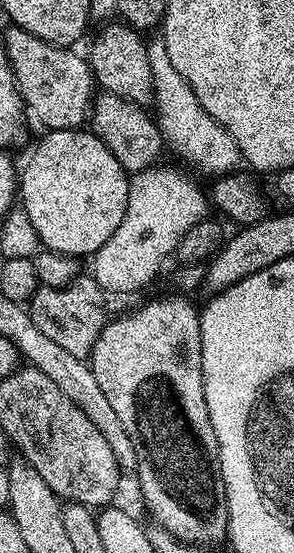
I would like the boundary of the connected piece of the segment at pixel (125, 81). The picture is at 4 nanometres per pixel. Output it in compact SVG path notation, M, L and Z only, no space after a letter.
M113 21L97 35L93 48L87 51L89 68L93 71L96 86L102 92L110 95L121 95L122 98L140 104L153 103L153 74L149 60L149 48L142 32L134 31L132 27Z

